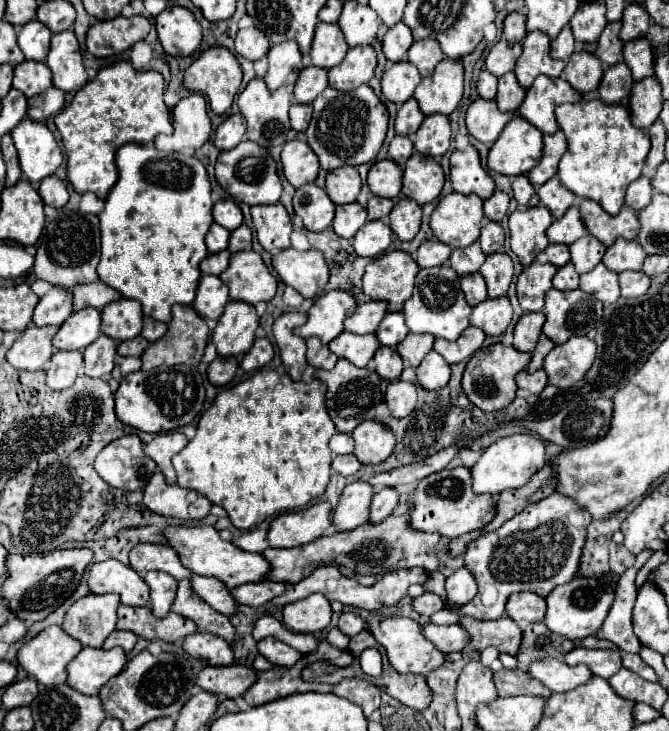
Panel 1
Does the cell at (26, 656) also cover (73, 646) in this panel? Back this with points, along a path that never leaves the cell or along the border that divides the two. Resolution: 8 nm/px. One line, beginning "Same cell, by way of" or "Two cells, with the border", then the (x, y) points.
Same cell, by way of (50, 651)

